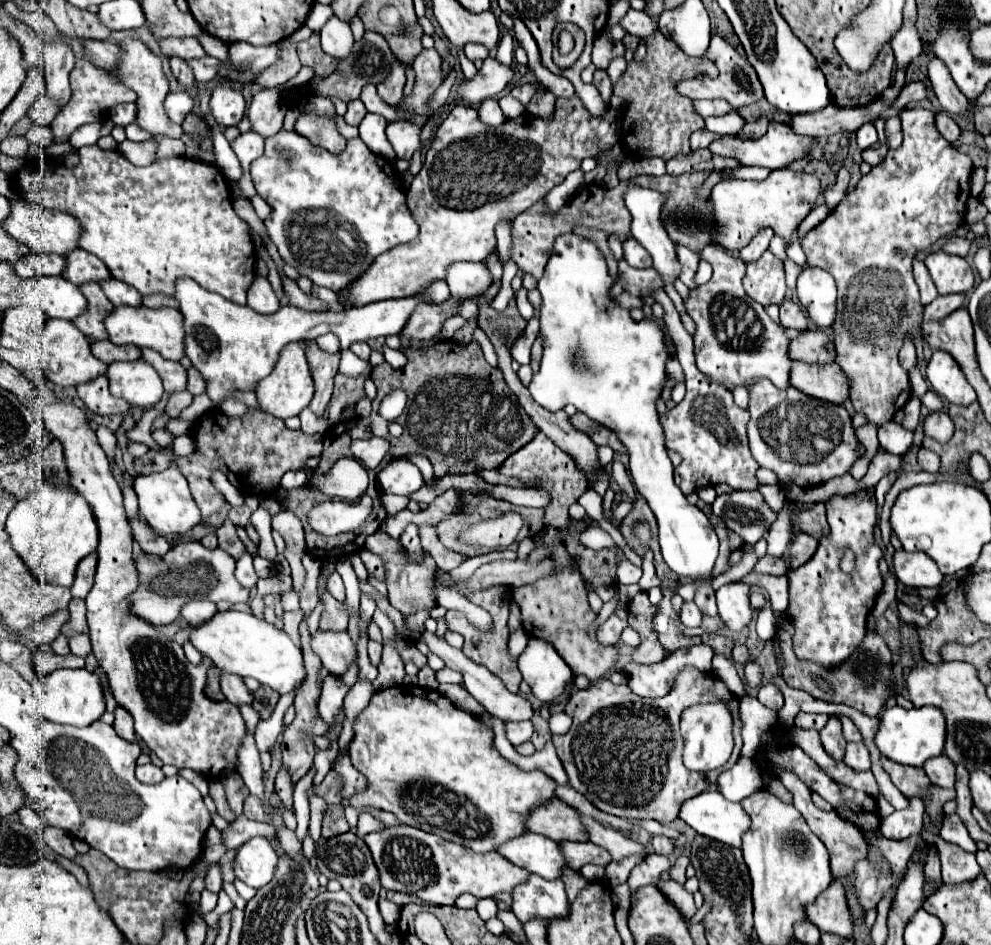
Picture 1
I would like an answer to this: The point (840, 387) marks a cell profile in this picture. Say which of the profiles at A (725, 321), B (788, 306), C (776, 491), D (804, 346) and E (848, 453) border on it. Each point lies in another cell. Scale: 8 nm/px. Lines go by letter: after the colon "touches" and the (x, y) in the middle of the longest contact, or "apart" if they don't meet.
A: touches (789, 372)
B: apart
C: apart
D: touches (813, 363)
E: touches (814, 397)

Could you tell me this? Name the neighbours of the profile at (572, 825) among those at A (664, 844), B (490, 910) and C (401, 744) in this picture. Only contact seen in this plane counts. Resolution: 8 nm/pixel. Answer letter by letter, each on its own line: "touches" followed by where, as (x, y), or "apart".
A: apart
B: apart
C: touches (534, 810)

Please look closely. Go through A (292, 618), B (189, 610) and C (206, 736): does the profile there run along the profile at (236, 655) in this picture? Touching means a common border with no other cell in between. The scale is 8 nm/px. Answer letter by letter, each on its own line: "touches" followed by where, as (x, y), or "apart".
A: touches (291, 639)
B: touches (205, 621)
C: touches (209, 660)

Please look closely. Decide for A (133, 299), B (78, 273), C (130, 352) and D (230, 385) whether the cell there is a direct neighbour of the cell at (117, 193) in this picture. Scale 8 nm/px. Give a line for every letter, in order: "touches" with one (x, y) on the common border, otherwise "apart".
A: touches (129, 285)
B: touches (99, 258)
C: apart
D: touches (205, 289)

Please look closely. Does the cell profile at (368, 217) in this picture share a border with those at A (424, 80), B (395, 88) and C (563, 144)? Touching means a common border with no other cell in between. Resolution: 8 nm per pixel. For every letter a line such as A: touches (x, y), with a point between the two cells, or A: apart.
A: apart
B: apart
C: touches (391, 247)

